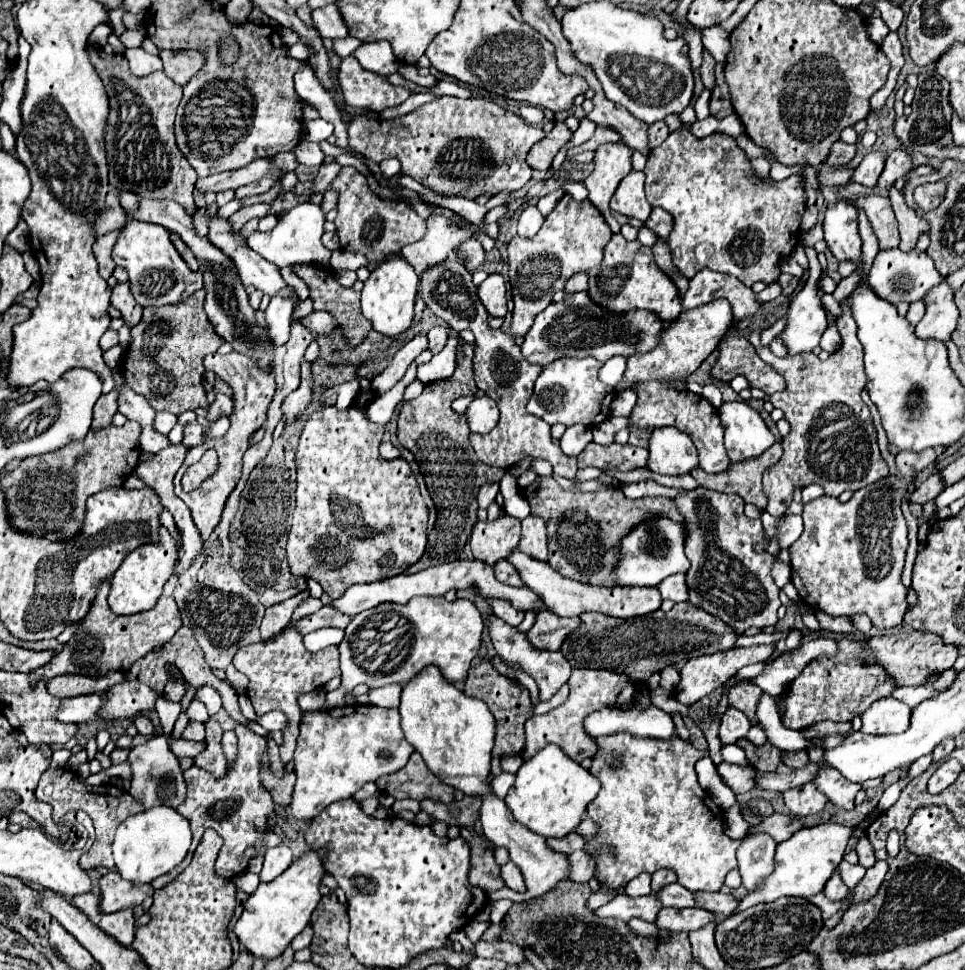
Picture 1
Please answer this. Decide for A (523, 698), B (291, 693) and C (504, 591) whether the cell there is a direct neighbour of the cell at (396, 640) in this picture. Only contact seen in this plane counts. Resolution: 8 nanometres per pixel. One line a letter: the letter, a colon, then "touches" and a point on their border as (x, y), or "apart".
A: touches (469, 668)
B: touches (339, 660)
C: touches (396, 602)

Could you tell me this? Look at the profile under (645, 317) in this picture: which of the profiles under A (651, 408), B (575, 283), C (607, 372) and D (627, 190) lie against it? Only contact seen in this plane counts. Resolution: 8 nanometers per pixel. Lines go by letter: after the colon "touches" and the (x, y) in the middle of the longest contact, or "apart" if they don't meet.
A: apart
B: touches (576, 291)
C: touches (615, 355)
D: apart

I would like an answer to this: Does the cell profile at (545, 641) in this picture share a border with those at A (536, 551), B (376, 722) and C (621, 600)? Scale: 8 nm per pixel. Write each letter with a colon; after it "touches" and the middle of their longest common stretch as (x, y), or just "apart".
A: apart
B: apart
C: touches (560, 615)

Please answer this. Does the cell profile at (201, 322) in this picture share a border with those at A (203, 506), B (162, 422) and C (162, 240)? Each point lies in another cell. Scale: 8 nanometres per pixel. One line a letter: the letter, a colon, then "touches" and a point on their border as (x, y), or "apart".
A: touches (204, 357)
B: touches (168, 411)
C: touches (174, 303)

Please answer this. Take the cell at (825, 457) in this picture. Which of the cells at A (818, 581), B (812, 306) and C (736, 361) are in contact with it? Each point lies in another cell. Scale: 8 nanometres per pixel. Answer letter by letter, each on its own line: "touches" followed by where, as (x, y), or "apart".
A: touches (870, 483)
B: touches (800, 353)
C: touches (768, 364)

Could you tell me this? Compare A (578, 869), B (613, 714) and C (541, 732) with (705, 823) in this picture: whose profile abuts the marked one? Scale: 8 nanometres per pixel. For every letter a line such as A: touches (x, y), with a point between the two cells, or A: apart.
A: touches (596, 865)
B: touches (637, 736)
C: touches (598, 747)

